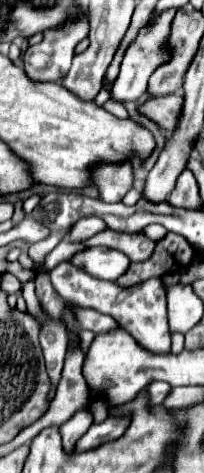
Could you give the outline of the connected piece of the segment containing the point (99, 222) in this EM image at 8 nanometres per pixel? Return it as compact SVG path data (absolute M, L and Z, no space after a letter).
M96 216L80 218L80 222L76 222L70 230L70 240L72 242L84 242L84 238L90 238L104 228L106 228L106 224L104 224L102 218L96 218Z

